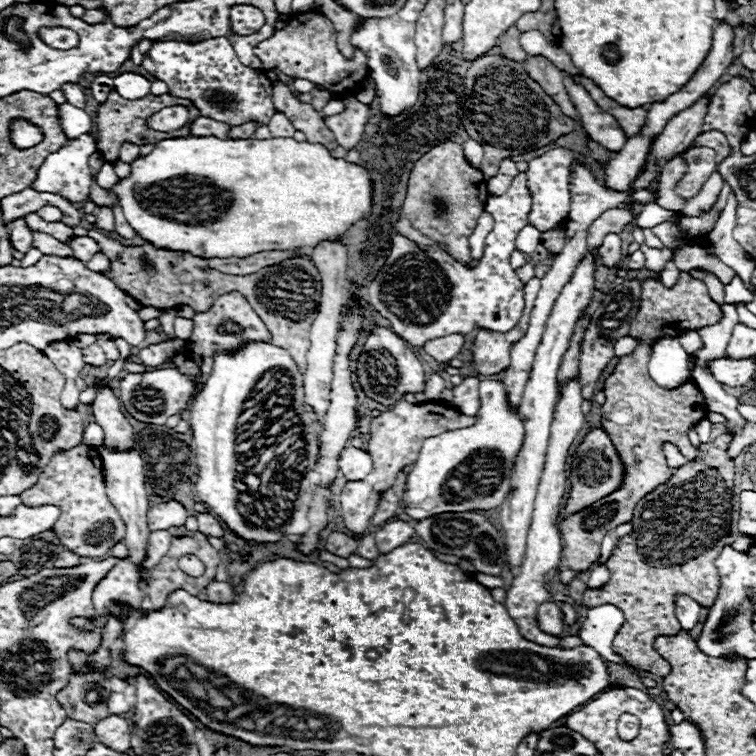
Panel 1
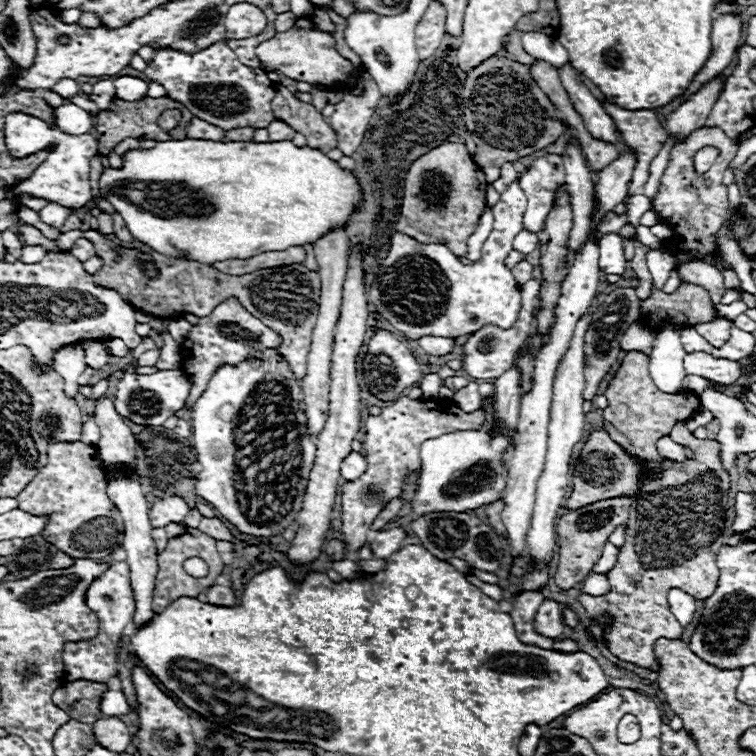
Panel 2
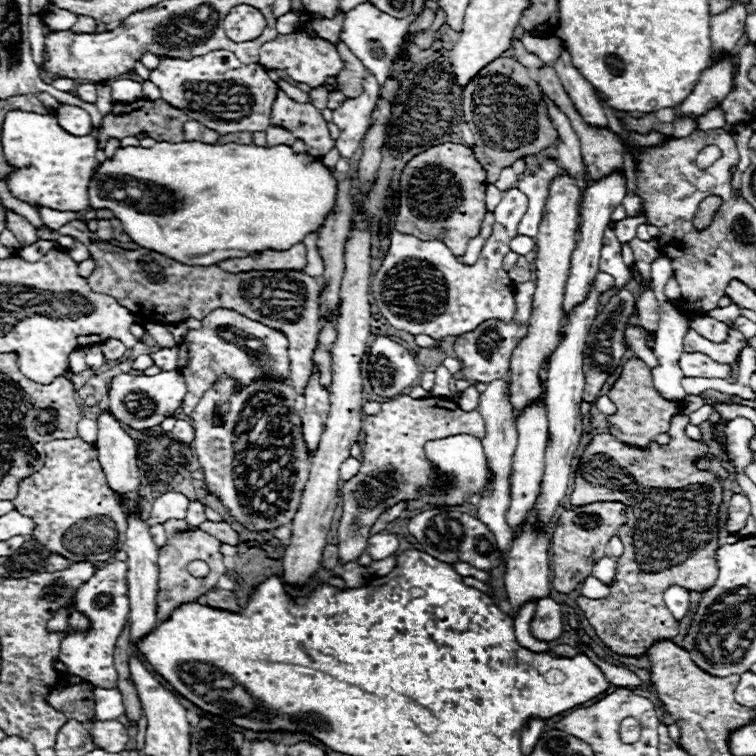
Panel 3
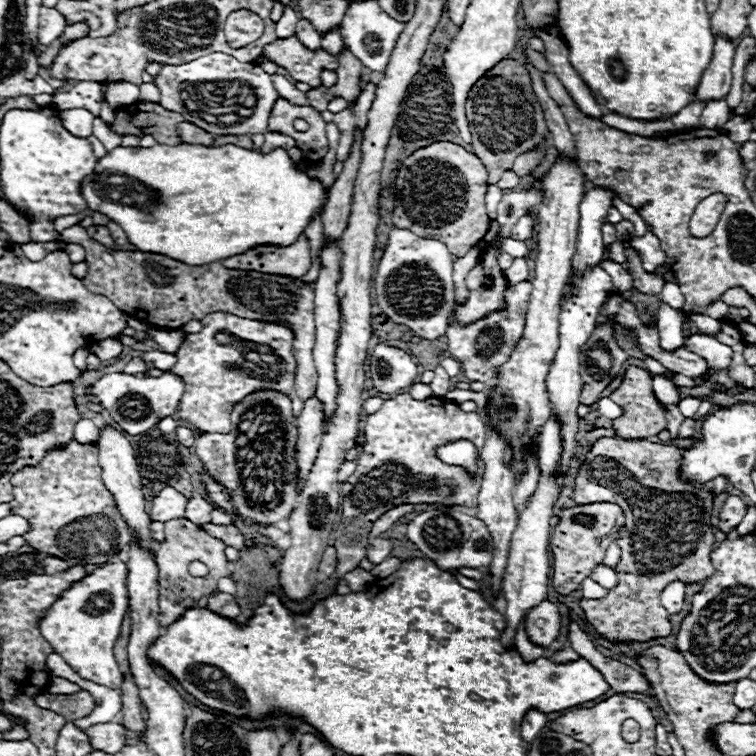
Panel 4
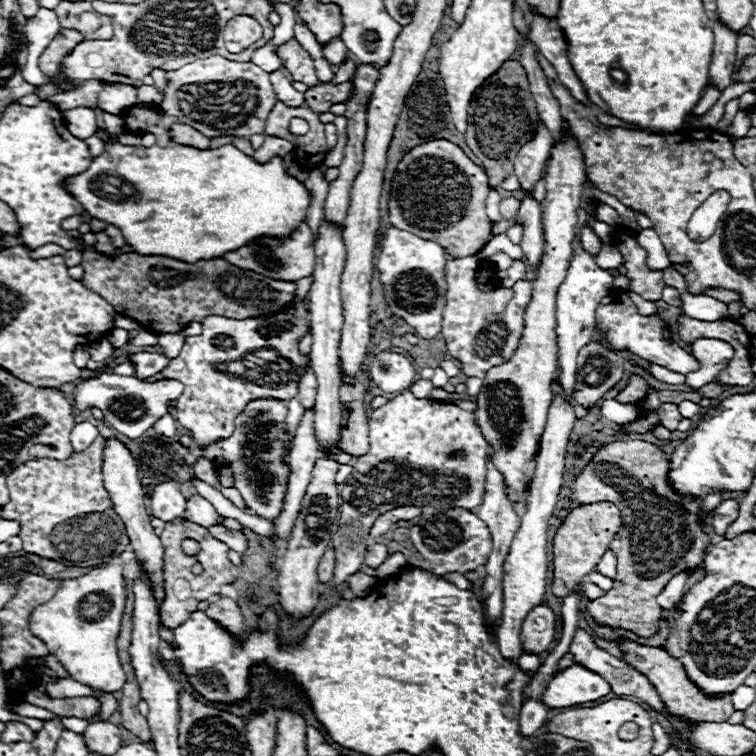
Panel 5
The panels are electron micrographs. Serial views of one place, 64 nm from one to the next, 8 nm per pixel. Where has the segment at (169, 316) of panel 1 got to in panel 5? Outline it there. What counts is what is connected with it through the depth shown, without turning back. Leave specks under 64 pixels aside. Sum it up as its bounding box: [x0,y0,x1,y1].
[128,352,170,380]

